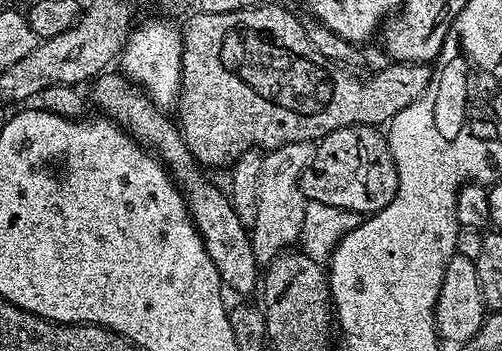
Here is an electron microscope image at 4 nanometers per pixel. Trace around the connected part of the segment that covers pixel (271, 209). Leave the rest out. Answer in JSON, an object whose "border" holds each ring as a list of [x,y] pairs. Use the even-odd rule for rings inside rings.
{"border":[[[293,143],[267,150],[262,156],[256,193],[256,221],[252,228],[254,253],[259,264],[272,262],[277,255],[299,242],[308,201],[302,196],[298,182],[312,161],[314,149],[314,143]]]}

